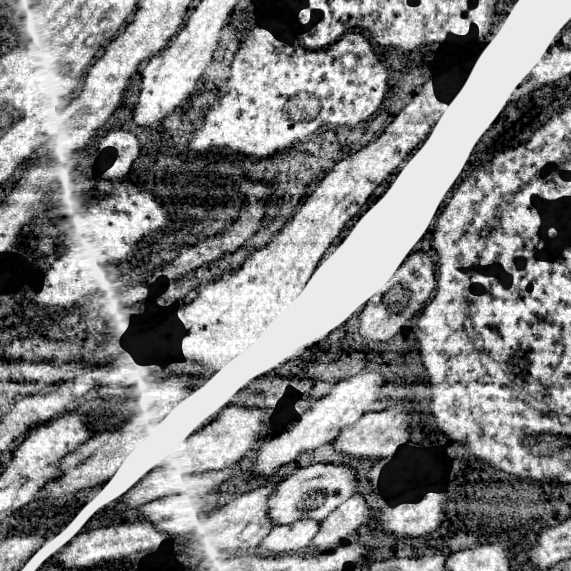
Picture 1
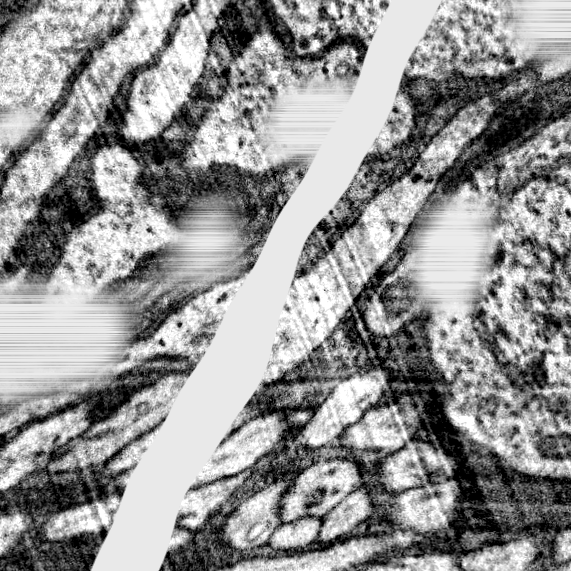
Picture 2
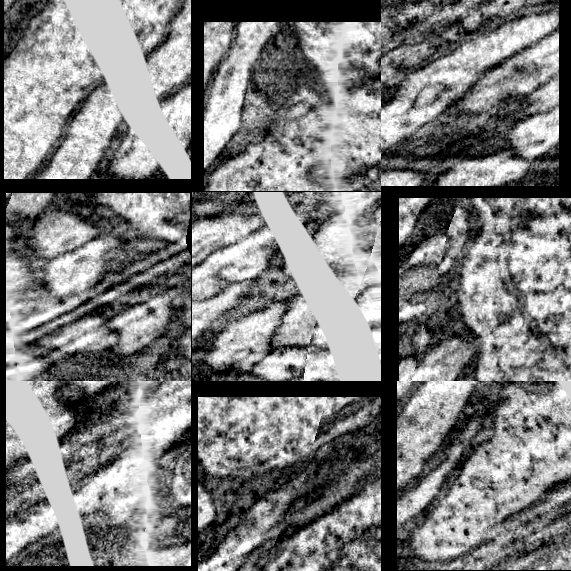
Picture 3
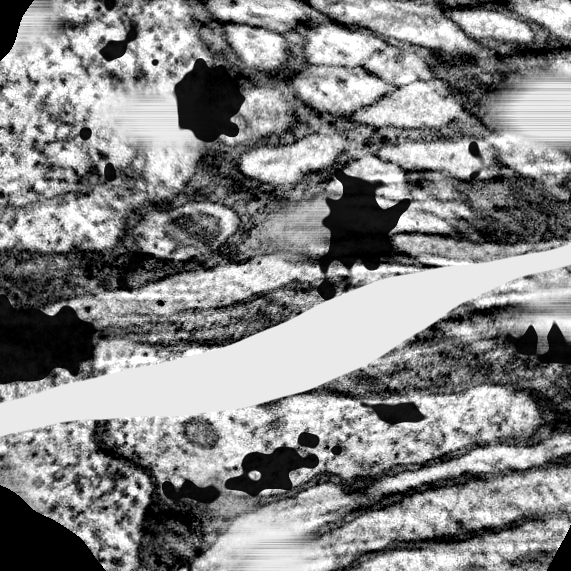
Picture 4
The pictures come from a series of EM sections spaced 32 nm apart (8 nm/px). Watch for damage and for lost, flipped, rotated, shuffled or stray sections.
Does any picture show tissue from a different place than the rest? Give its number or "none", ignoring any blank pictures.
none

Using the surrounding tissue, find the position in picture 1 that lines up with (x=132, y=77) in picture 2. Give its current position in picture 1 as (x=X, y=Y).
(x=142, y=68)

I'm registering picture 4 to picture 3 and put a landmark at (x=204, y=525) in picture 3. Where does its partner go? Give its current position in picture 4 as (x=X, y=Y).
(x=110, y=339)

